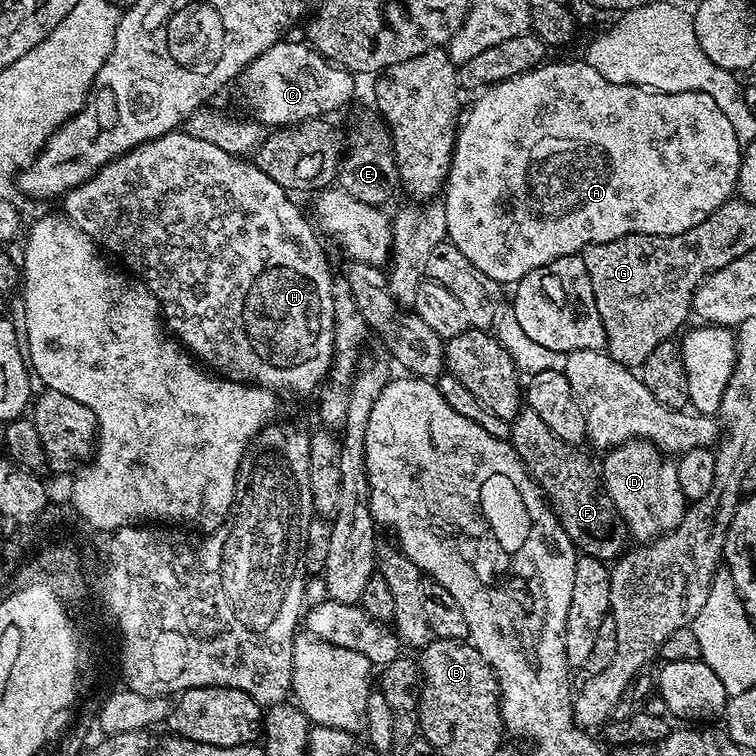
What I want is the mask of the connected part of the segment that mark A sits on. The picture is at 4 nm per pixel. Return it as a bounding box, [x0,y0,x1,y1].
[442,59,742,286]

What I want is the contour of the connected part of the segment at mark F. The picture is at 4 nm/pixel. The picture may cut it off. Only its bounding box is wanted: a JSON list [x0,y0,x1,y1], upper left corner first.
[510,407,628,561]

